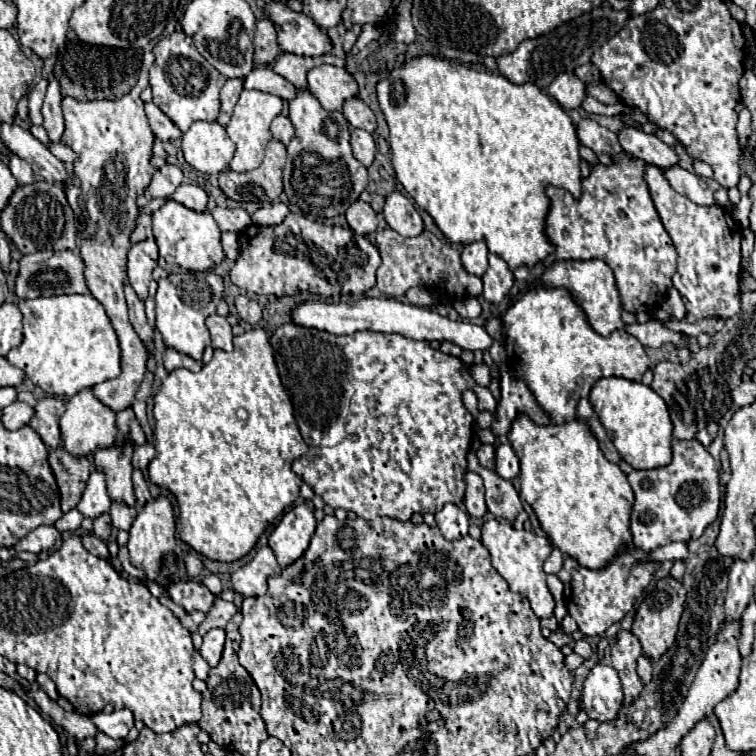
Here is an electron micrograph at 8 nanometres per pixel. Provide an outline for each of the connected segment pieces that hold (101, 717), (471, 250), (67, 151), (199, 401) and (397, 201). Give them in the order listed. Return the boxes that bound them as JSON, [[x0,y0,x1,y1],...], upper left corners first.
[[91,708,133,740],[461,242,489,276],[49,142,75,164],[149,328,307,562],[383,192,423,236]]

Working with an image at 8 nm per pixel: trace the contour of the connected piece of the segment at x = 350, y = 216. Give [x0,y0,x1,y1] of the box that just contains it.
[345,200,377,236]

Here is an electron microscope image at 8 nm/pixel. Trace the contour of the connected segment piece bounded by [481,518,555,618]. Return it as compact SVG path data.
M489 518L483 524L481 532L483 532L481 542L491 554L491 564L509 582L509 590L523 594L529 600L531 610L539 618L551 618L555 602L545 584L547 574L543 572L543 562L551 554L551 542L545 536L537 536L527 530L517 530L509 520L501 520L501 518Z

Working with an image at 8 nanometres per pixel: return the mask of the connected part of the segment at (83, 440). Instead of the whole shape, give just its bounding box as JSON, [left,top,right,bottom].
[61,388,117,456]

